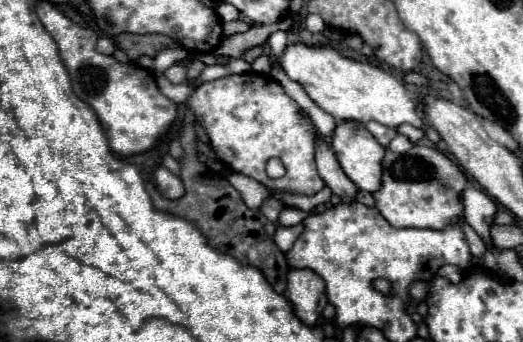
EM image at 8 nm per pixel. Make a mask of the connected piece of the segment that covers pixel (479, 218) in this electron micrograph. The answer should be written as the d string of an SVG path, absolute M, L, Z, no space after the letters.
M466 187L462 191L462 203L464 203L464 219L474 227L474 231L490 247L490 225L496 213L494 201L488 199L488 195L482 189Z

